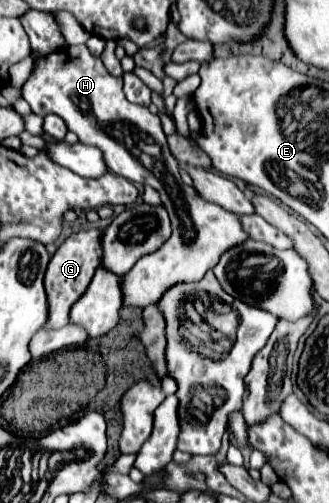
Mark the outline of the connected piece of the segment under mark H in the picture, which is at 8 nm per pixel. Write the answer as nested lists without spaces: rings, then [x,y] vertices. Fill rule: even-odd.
[[[84,44],[82,46],[68,46],[64,50],[58,50],[58,52],[44,56],[44,58],[38,58],[34,62],[34,66],[36,66],[36,70],[32,72],[32,76],[22,86],[22,96],[30,104],[32,112],[38,114],[38,116],[46,116],[46,114],[60,116],[66,122],[68,130],[78,134],[82,144],[96,146],[96,148],[102,150],[104,162],[106,162],[110,172],[120,174],[120,176],[124,176],[124,178],[128,178],[136,184],[142,184],[142,186],[148,184],[148,186],[156,188],[162,196],[162,204],[166,206],[166,210],[170,214],[172,236],[160,246],[160,250],[142,256],[136,262],[136,266],[128,274],[122,276],[122,292],[124,292],[124,304],[126,306],[146,308],[146,304],[158,302],[164,296],[164,292],[170,290],[174,284],[202,280],[202,276],[208,270],[212,270],[214,264],[218,264],[218,260],[220,260],[222,252],[226,252],[226,248],[234,248],[238,244],[244,244],[250,238],[246,234],[246,230],[242,228],[238,214],[228,212],[214,202],[202,200],[202,196],[198,196],[198,192],[194,192],[192,186],[186,186],[182,182],[180,172],[178,172],[178,162],[168,150],[166,134],[162,130],[160,118],[156,114],[152,114],[148,108],[128,102],[124,92],[122,92],[122,78],[114,78],[106,70],[102,60],[98,56],[92,56],[90,50]]]

